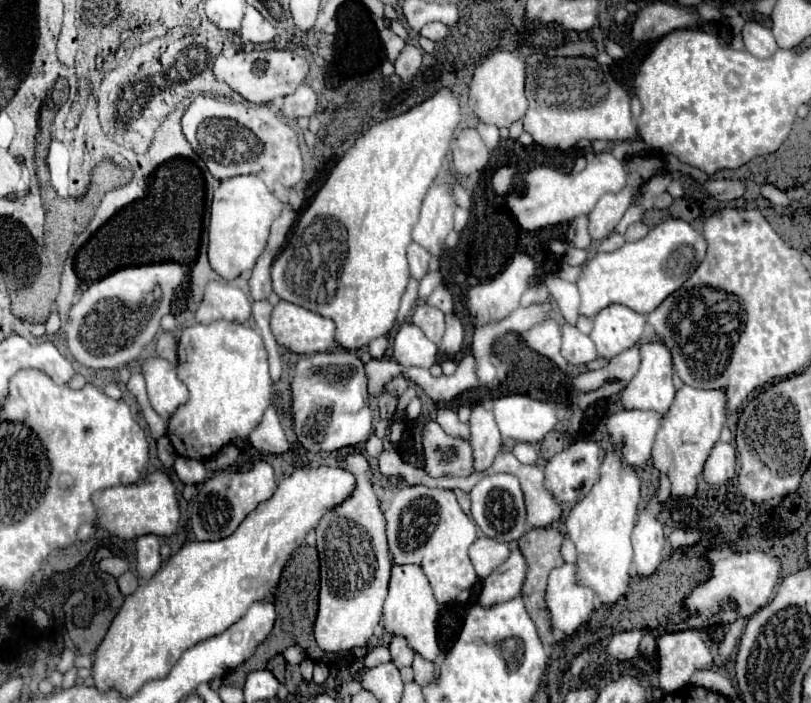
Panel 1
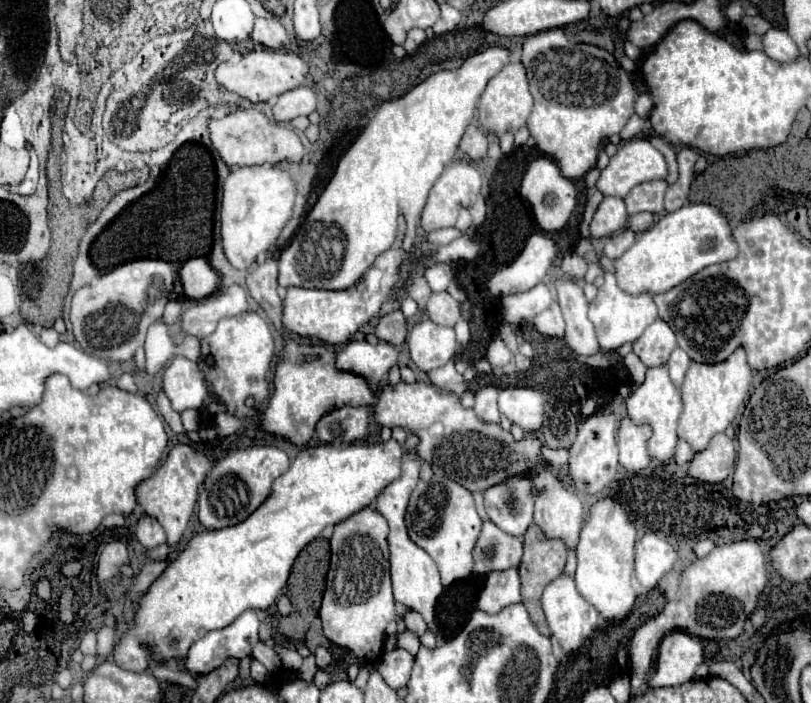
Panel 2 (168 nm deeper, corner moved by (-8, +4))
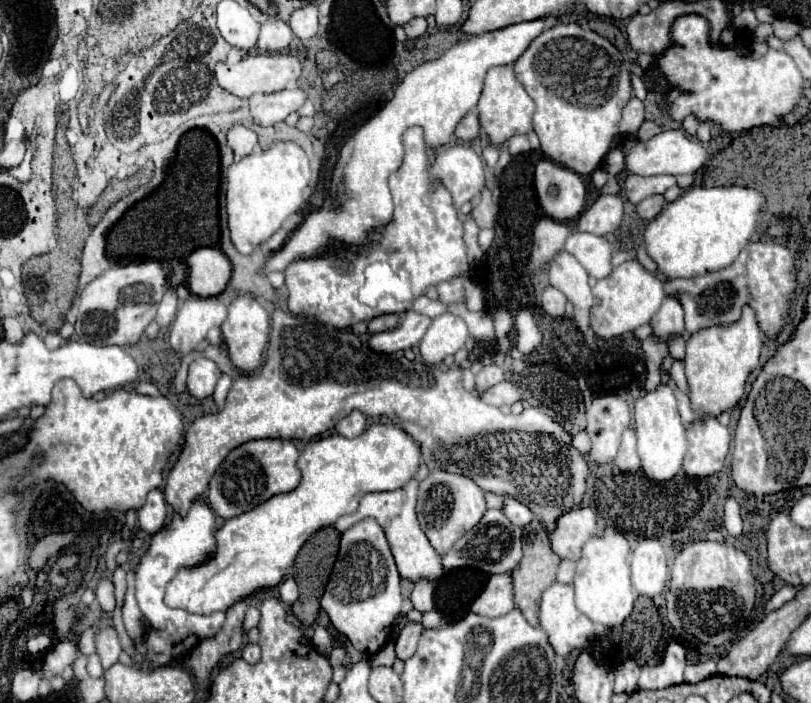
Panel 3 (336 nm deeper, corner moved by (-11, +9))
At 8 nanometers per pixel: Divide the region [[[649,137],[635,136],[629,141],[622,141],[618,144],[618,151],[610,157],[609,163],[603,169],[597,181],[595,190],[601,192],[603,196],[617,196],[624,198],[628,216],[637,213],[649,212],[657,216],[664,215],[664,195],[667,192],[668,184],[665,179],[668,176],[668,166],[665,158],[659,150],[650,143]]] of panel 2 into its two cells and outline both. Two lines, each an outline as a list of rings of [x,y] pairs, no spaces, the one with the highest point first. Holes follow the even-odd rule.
[[[635,136],[629,141],[618,144],[618,151],[610,157],[609,163],[603,169],[597,181],[595,190],[603,196],[617,196],[625,198],[633,187],[654,179],[666,179],[668,166],[659,150],[650,143],[649,137]]]
[[[654,179],[633,187],[624,198],[628,216],[642,212],[664,215],[664,195],[667,189],[665,179]]]

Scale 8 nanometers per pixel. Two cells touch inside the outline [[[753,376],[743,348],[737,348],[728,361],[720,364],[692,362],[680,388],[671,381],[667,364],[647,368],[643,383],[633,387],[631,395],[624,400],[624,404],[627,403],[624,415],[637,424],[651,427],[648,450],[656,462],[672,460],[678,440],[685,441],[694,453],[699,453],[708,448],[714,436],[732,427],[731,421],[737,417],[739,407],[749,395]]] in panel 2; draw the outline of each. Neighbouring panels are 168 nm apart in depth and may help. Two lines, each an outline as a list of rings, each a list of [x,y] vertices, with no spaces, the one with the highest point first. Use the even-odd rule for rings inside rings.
[[[737,348],[728,361],[720,364],[702,365],[692,362],[680,385],[683,412],[678,424],[678,440],[685,441],[694,453],[699,453],[708,448],[714,436],[729,431],[727,427],[732,427],[731,421],[737,417],[739,407],[749,395],[753,376],[743,348]]]
[[[667,364],[647,368],[643,383],[633,388],[631,395],[624,400],[624,404],[627,403],[627,411],[624,411],[624,415],[637,424],[651,427],[652,436],[648,450],[656,462],[665,463],[672,460],[678,443],[678,424],[683,412],[683,401],[680,388],[671,381]]]

